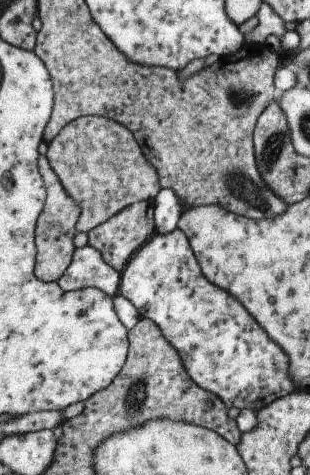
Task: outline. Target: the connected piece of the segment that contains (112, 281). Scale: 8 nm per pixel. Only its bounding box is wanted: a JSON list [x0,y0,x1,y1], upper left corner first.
[58,244,120,297]

